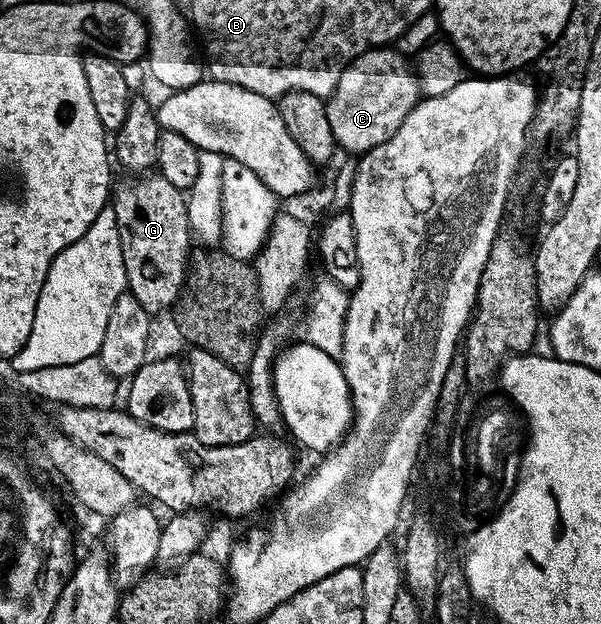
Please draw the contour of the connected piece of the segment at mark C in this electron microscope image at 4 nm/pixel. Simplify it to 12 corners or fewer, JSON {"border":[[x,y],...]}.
{"border":[[396,48],[358,55],[326,100],[341,151],[390,140],[420,101]]}

